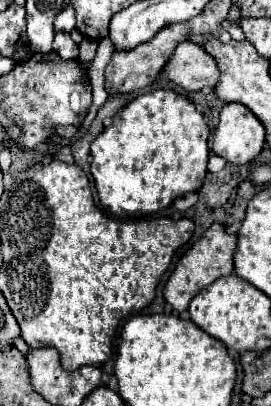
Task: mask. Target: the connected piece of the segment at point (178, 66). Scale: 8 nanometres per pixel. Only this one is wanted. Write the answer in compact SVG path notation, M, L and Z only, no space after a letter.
M186 40L176 48L176 54L166 64L164 76L184 90L212 90L220 78L220 68L200 44Z

